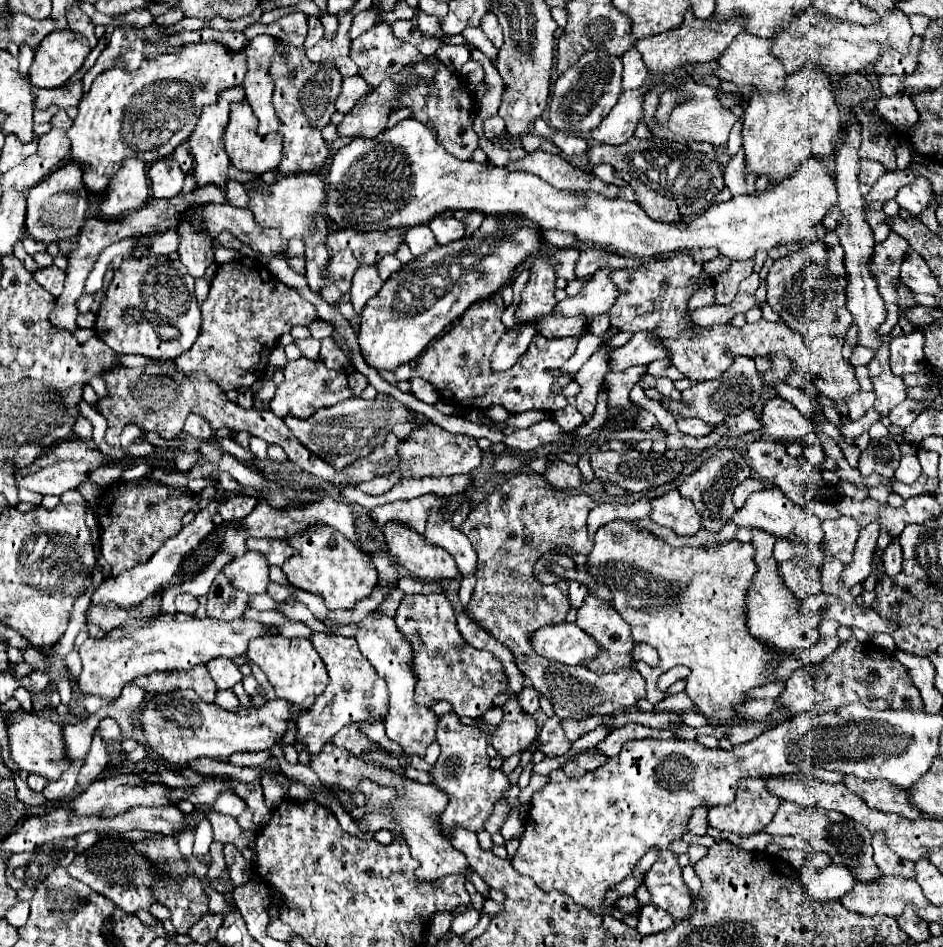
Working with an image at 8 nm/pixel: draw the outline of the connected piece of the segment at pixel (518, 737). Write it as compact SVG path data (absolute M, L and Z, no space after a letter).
M506 691L506 695L508 701L502 705L504 721L496 727L490 739L492 747L504 759L528 751L538 735L536 721L530 715L524 715L524 711L520 711L520 705L516 703L516 695L510 695L510 691Z

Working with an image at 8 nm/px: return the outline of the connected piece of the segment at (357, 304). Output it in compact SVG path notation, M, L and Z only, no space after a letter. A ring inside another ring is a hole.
M358 267L352 279L352 289L350 289L350 297L352 297L350 303L354 305L356 315L360 315L368 299L372 299L380 291L382 283L384 281L378 277L376 267Z

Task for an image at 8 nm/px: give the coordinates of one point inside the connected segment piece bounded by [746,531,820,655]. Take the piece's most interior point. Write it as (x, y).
(773, 616)

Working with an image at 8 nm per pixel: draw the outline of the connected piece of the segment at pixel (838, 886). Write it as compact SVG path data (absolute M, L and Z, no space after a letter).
M834 863L818 871L814 867L802 867L800 877L808 899L814 901L838 901L856 883L852 883L852 873L846 867L836 867Z

